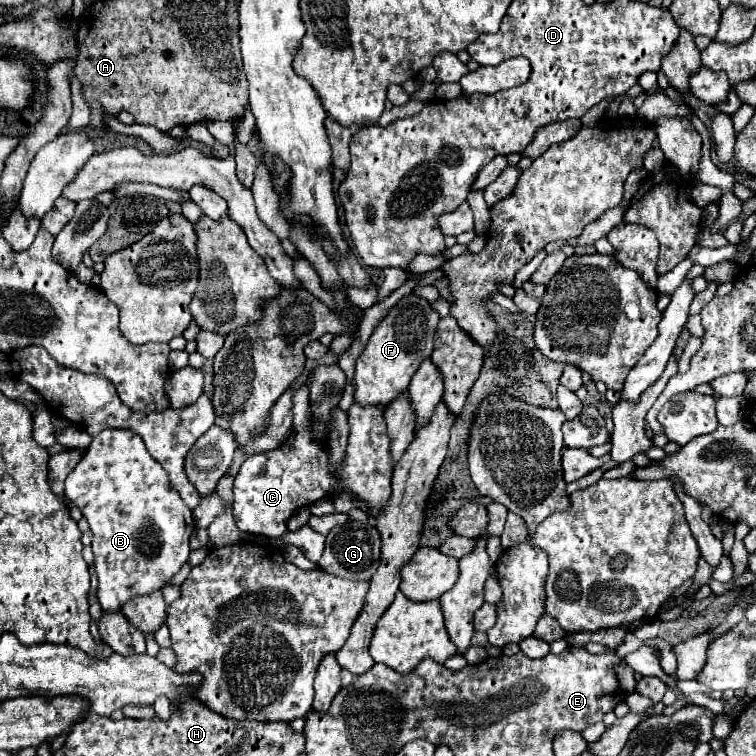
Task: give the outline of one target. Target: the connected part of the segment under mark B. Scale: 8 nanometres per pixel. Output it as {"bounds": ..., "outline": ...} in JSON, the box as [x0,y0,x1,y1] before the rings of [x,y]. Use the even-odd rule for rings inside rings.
{"bounds":[64,429,196,611],"outline":[[[106,429],[96,435],[78,465],[68,473],[64,481],[64,495],[82,509],[94,533],[92,551],[102,611],[118,611],[130,597],[162,589],[186,563],[190,553],[188,539],[196,529],[192,509],[184,505],[182,497],[168,481],[168,473],[164,473],[158,461],[148,453],[140,435],[124,429]]]}

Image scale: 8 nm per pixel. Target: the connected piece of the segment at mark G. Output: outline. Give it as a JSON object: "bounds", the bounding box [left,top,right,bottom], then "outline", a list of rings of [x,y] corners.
{"bounds":[318,521,380,581],"outline":[[[350,521],[342,527],[332,529],[326,535],[326,547],[324,547],[324,553],[318,561],[318,565],[322,571],[326,571],[330,575],[338,575],[344,579],[354,579],[354,581],[368,581],[380,565],[380,535],[374,527],[374,521],[368,525]]]}

